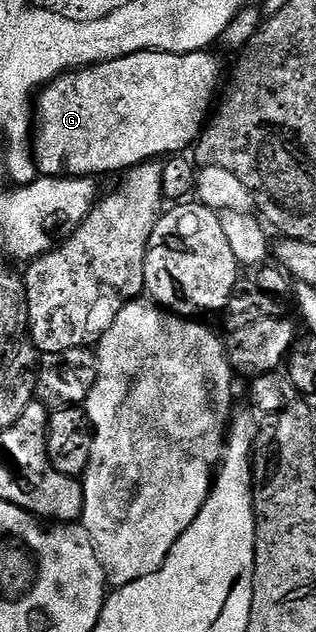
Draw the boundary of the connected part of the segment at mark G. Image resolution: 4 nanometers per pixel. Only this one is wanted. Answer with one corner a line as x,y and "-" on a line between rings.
142,50
124,58
99,62
96,66
85,66
82,70
68,70
67,73
60,74
49,85
38,91
37,101
33,106
33,157
35,165
38,166
40,175
49,178
86,178
88,176
100,176
99,174
116,173
115,175
118,175
120,172
130,170
132,166
140,166
142,162
159,160
164,156
178,155
180,152
186,151
183,149
187,145
190,147
203,133
203,128
209,121
209,115
212,113
213,103
216,101
220,86
219,62
211,55
211,52
166,54
163,50

